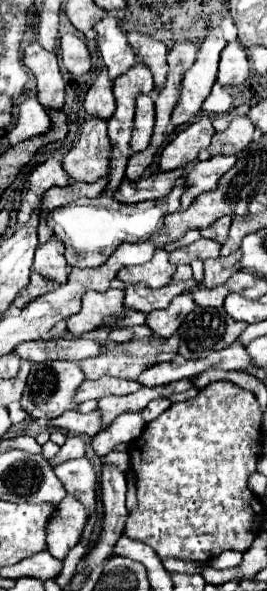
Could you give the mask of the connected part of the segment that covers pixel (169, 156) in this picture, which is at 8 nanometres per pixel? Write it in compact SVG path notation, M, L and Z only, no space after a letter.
M201 115L195 123L187 125L163 151L159 159L159 167L163 171L173 171L197 161L201 149L209 147L215 129L207 115Z

